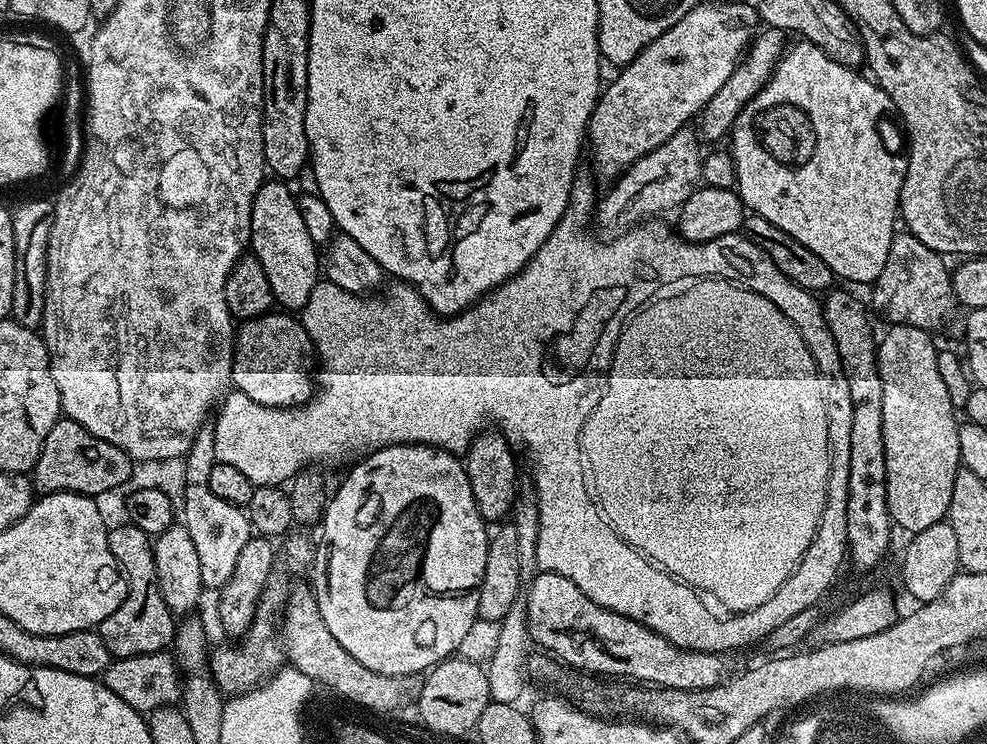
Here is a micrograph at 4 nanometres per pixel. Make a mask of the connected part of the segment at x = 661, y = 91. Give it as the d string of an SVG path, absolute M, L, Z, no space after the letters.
M701 2L694 6L666 34L662 34L652 44L648 44L632 59L623 65L612 81L607 81L596 102L596 109L588 123L587 143L592 144L592 156L596 159L596 172L609 182L615 181L636 160L657 150L680 128L691 125L704 111L704 107L722 90L726 78L734 74L746 49L757 35L758 13L748 4L708 4Z

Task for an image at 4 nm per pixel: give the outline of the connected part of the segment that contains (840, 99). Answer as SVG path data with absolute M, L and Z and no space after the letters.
M801 39L800 44L796 44L787 49L781 56L776 68L772 71L772 76L758 90L758 94L742 110L742 114L736 120L736 125L730 133L730 151L732 161L736 166L736 188L740 193L740 198L744 202L745 209L749 213L766 218L766 222L774 222L774 226L779 226L781 230L786 230L786 234L798 238L802 246L814 250L826 266L830 266L833 277L849 280L852 284L871 285L882 274L882 266L886 266L886 258L890 254L890 246L898 229L898 213L900 210L900 191L906 178L908 169L907 159L896 152L891 152L884 145L884 140L880 137L880 119L884 116L884 111L889 111L890 101L888 95L881 90L880 85L867 75L859 76L856 68L848 68L842 62L834 62L818 46L814 46L809 40Z

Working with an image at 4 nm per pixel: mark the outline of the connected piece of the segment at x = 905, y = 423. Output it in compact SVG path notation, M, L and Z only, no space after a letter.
M894 324L887 329L889 332L879 337L876 357L880 363L882 374L882 438L886 446L886 502L888 503L888 514L892 517L892 523L897 529L905 528L908 534L926 530L926 526L934 526L939 520L945 519L950 506L950 498L954 490L954 478L960 471L962 465L959 456L958 434L960 424L956 416L957 409L952 407L950 394L946 394L946 385L942 377L938 375L938 345L935 344L933 333L922 330L918 326L906 326L905 324Z

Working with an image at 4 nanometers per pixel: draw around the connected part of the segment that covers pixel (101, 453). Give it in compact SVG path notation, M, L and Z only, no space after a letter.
M67 418L57 420L56 425L46 434L38 462L32 468L30 479L41 493L77 492L83 496L100 498L103 492L120 488L132 476L134 461L118 446L97 436L91 436L78 422Z

